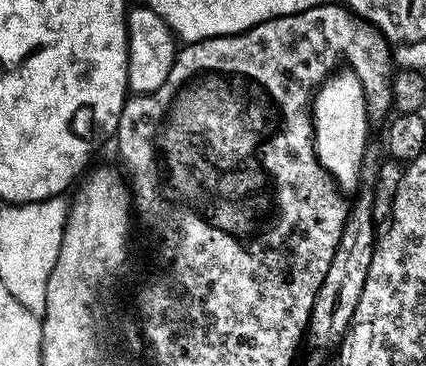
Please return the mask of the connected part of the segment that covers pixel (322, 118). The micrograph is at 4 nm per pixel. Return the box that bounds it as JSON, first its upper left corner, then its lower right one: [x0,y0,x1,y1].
[311,70,369,193]

